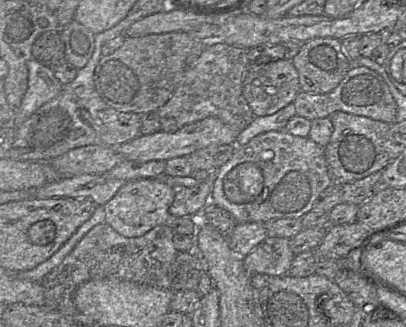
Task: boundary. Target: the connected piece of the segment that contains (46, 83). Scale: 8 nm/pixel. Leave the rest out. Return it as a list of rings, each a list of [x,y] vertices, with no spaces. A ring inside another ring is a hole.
[[[36,59],[27,62],[28,88],[17,109],[16,130],[39,107],[55,98],[64,86],[54,75],[53,68],[47,67]]]

